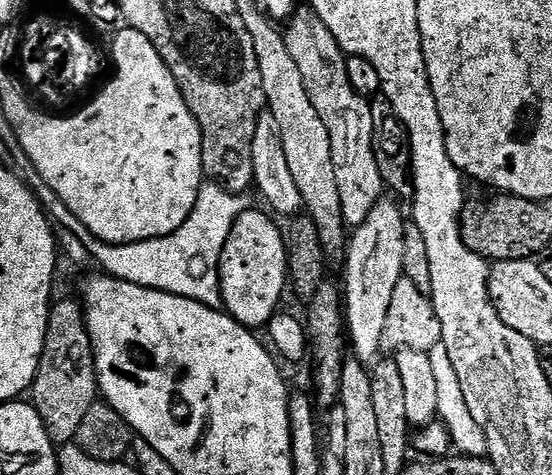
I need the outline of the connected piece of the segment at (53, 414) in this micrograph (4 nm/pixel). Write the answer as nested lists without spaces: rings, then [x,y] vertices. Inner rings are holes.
[[[56,299],[52,303],[51,313],[49,314],[43,357],[35,375],[35,382],[29,389],[29,396],[34,403],[37,414],[41,414],[41,422],[45,422],[45,430],[56,446],[74,441],[77,430],[81,430],[81,421],[85,418],[85,414],[89,414],[92,406],[96,404],[99,395],[99,376],[95,372],[95,351],[91,345],[91,335],[87,329],[86,311],[78,299]]]

